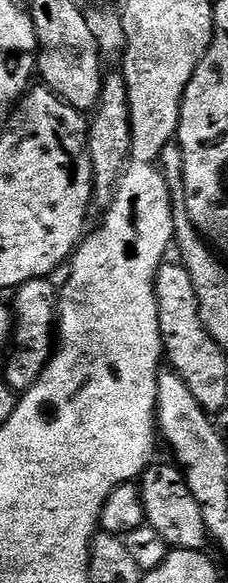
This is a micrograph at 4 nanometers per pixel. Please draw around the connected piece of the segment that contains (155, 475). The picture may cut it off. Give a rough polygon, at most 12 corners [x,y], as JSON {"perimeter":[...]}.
{"perimeter":[[177,464],[140,478],[145,524],[174,549],[211,535]]}

